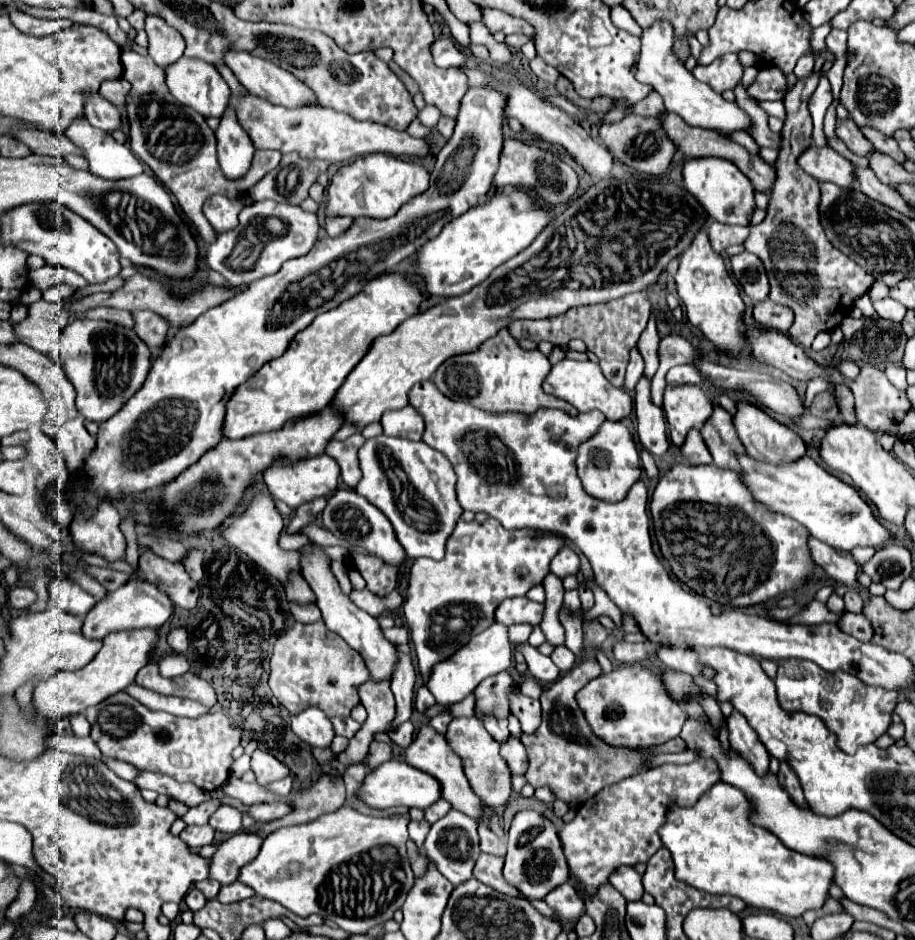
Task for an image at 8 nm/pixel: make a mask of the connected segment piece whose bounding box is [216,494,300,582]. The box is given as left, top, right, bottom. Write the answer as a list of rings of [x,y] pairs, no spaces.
[[[258,494],[254,496],[254,500],[250,502],[250,508],[246,508],[240,516],[236,516],[232,520],[230,526],[226,528],[218,528],[216,532],[228,542],[232,548],[236,548],[236,554],[239,560],[246,563],[253,563],[260,566],[274,578],[278,578],[280,582],[286,580],[288,570],[300,570],[300,554],[298,552],[284,552],[278,546],[278,534],[284,528],[282,516],[274,506],[272,496],[268,494]]]

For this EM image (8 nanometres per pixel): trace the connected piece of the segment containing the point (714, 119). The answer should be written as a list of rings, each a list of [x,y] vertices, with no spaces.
[[[658,20],[650,28],[642,30],[642,52],[636,66],[636,80],[652,86],[656,90],[668,112],[674,112],[682,116],[682,120],[690,126],[700,126],[708,130],[720,130],[722,134],[734,132],[734,130],[746,130],[750,126],[750,118],[744,110],[738,108],[734,102],[726,102],[718,92],[714,92],[708,84],[694,78],[690,70],[686,70],[684,62],[674,54],[674,28],[672,24]]]

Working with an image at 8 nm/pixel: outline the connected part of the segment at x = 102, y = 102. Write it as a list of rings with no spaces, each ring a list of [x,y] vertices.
[[[84,92],[84,116],[94,128],[104,132],[120,128],[120,108],[108,102],[100,92]]]

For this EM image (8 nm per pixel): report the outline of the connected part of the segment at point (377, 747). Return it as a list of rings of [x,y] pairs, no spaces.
[[[372,742],[370,744],[370,752],[368,752],[368,770],[374,770],[378,764],[391,760],[393,758],[393,750],[388,744],[382,742]]]

